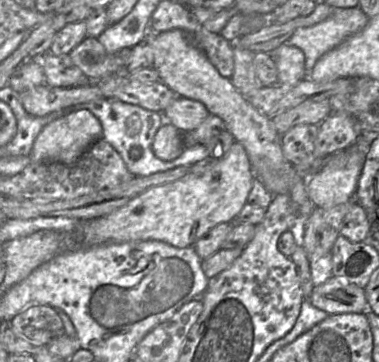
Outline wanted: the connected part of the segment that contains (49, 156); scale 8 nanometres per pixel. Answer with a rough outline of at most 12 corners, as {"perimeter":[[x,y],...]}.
{"perimeter":[[88,110],[62,116],[35,139],[31,163],[75,163],[102,136]]}

